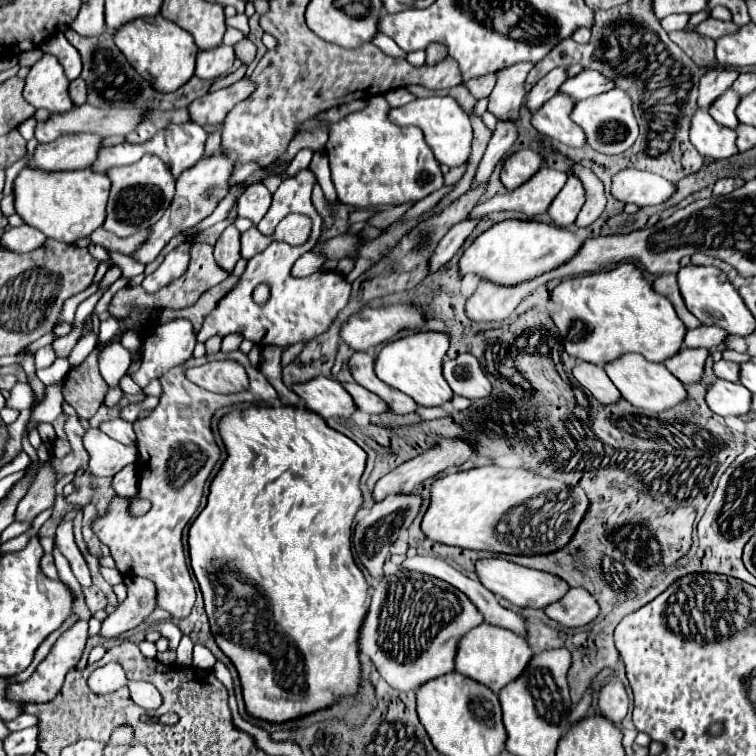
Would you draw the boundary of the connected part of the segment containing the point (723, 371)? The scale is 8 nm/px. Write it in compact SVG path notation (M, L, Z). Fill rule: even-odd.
M719 360L713 364L713 372L717 378L721 380L729 380L729 382L739 382L739 364L737 362L729 362L729 360Z

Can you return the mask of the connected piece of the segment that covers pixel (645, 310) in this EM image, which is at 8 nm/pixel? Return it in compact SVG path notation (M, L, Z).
M625 262L613 270L603 270L597 274L567 278L553 288L551 302L555 304L555 312L551 312L551 318L559 328L565 352L573 358L597 366L605 366L625 352L637 352L649 362L663 362L681 350L683 336L687 332L685 324L675 314L673 304L651 288L651 284L643 278L641 270L633 262Z

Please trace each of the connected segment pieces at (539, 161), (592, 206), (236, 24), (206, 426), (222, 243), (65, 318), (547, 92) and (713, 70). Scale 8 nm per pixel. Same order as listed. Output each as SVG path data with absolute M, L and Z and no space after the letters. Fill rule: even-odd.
M523 148L519 152L513 152L503 162L501 182L507 190L515 190L517 186L525 184L541 166L543 166L543 156L531 148Z
M571 164L571 172L581 180L583 188L585 188L585 198L587 198L581 212L579 212L579 216L577 216L577 220L575 220L575 226L577 228L587 228L605 210L603 184L601 184L601 180L597 180L597 176L589 168L585 168L581 164Z
M237 14L237 16L227 18L226 25L241 30L245 36L247 36L247 32L249 32L249 24L247 24L247 16L245 16L245 14Z
M217 352L213 356L197 358L197 366L211 360L235 360L239 362L249 376L249 388L237 394L213 394L203 390L187 380L183 366L169 370L161 376L163 394L159 406L153 414L141 422L135 422L139 462L139 492L137 498L151 500L151 510L145 516L129 516L127 504L129 498L115 496L111 508L105 516L99 516L93 524L95 534L103 544L109 546L111 556L123 576L143 576L157 586L157 606L171 612L173 618L185 618L195 604L195 586L187 570L185 552L183 552L183 528L195 516L205 482L209 480L213 468L221 460L221 450L211 432L211 416L231 404L239 402L275 402L277 392L265 380L261 370L249 364L249 358L243 352Z
M229 226L221 238L215 244L215 262L225 270L225 272L233 272L239 256L239 230L235 226Z
M100 281L92 284L83 292L80 292L79 294L76 294L75 296L72 296L71 298L67 299L64 302L63 310L61 312L61 316L59 316L57 325L60 325L62 323L68 323L72 325L77 306L79 306L79 304L83 302L83 300L87 299L89 296L91 296L98 290L99 283Z
M555 68L551 70L549 74L545 74L533 88L531 92L527 94L527 100L525 100L525 106L529 112L535 112L539 110L549 98L553 98L559 90L559 86L565 82L565 68Z
M707 66L701 76L699 86L699 106L705 110L711 102L715 102L739 76L737 70L731 68L719 68L719 66Z

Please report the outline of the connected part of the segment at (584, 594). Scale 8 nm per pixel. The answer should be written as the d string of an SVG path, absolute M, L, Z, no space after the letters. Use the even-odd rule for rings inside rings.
M569 588L561 600L557 600L545 608L545 614L551 620L555 620L567 628L577 628L577 626L585 626L597 618L599 604L587 590Z

